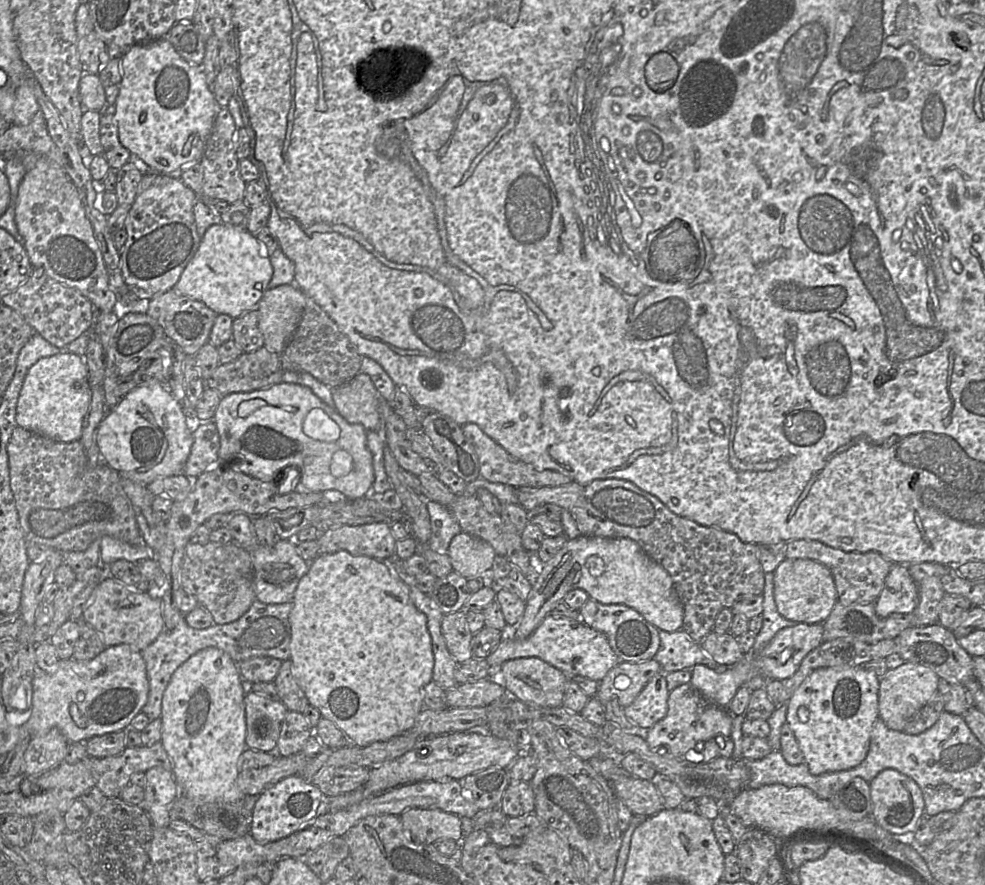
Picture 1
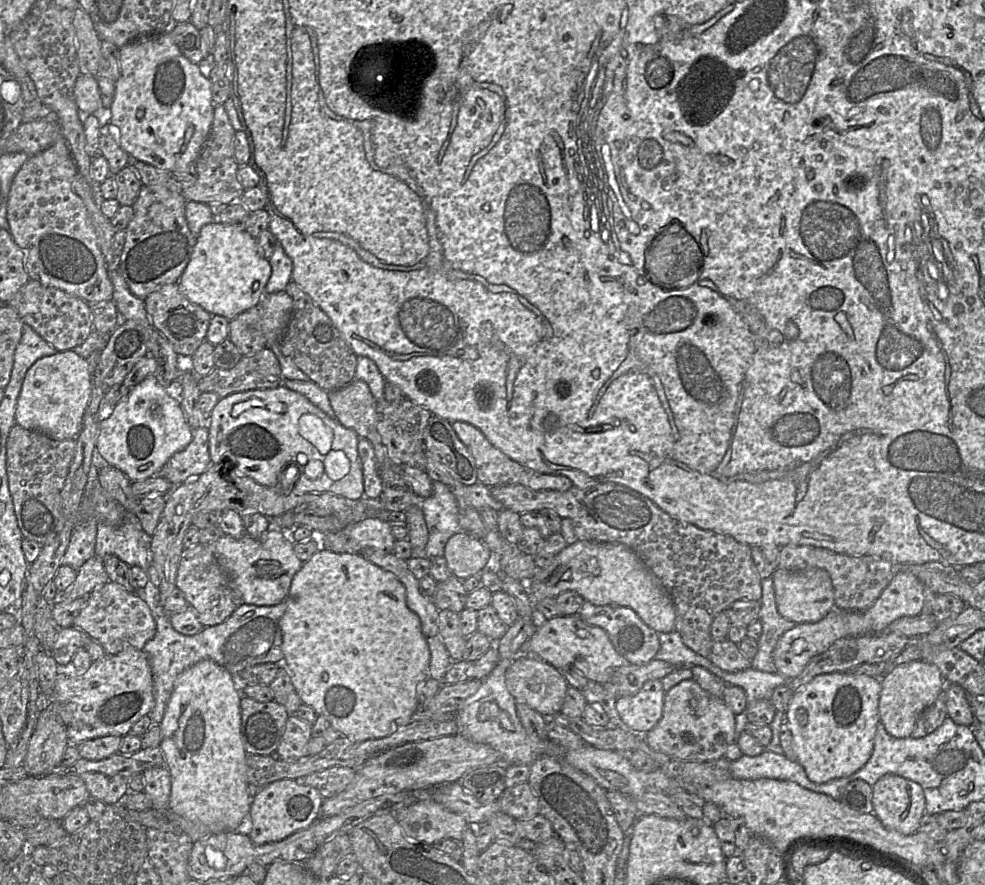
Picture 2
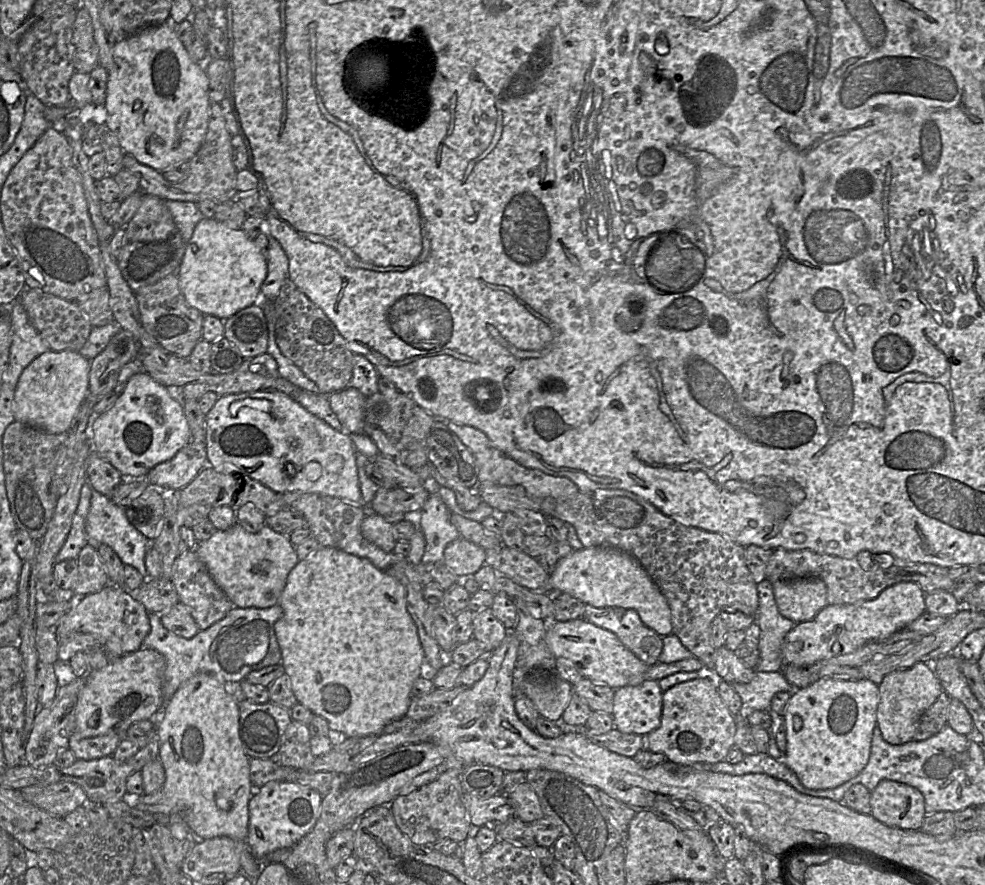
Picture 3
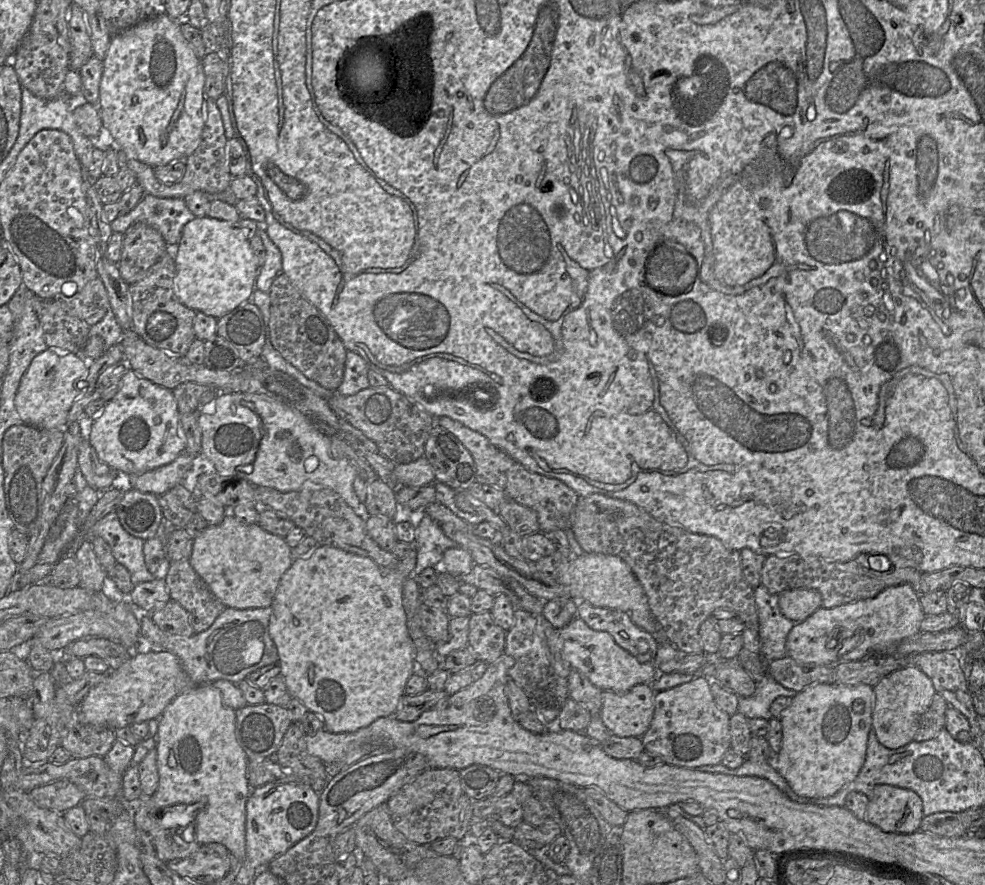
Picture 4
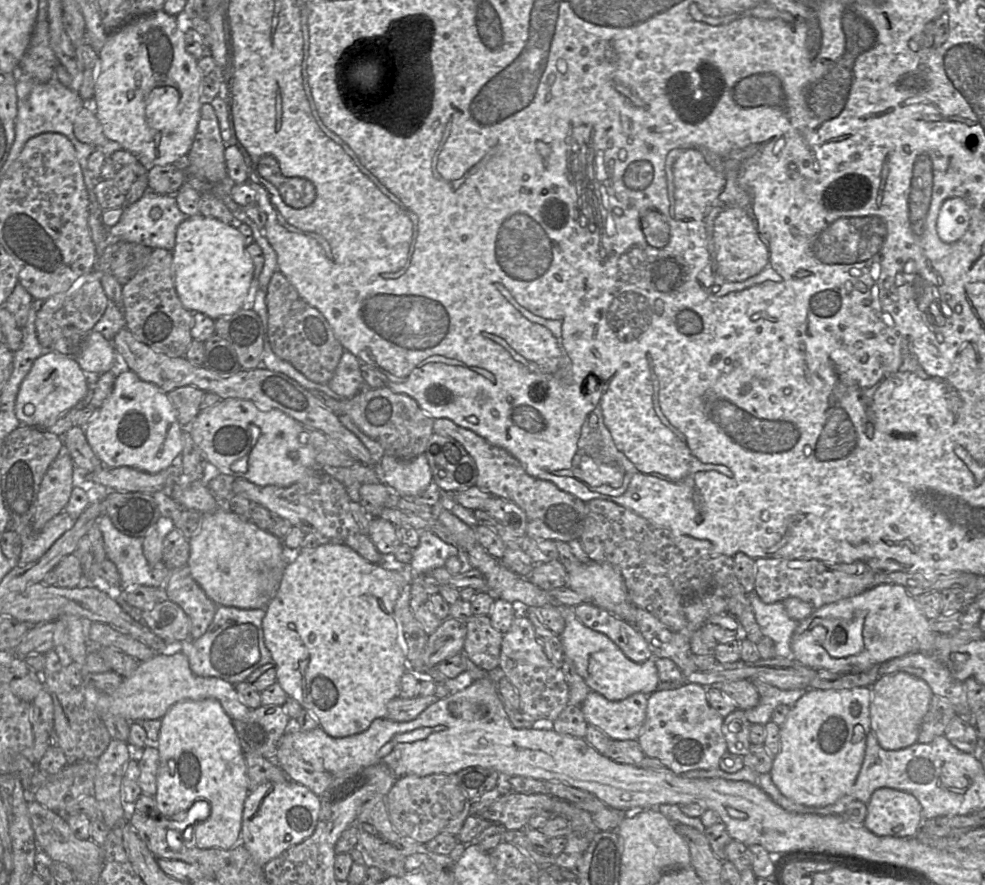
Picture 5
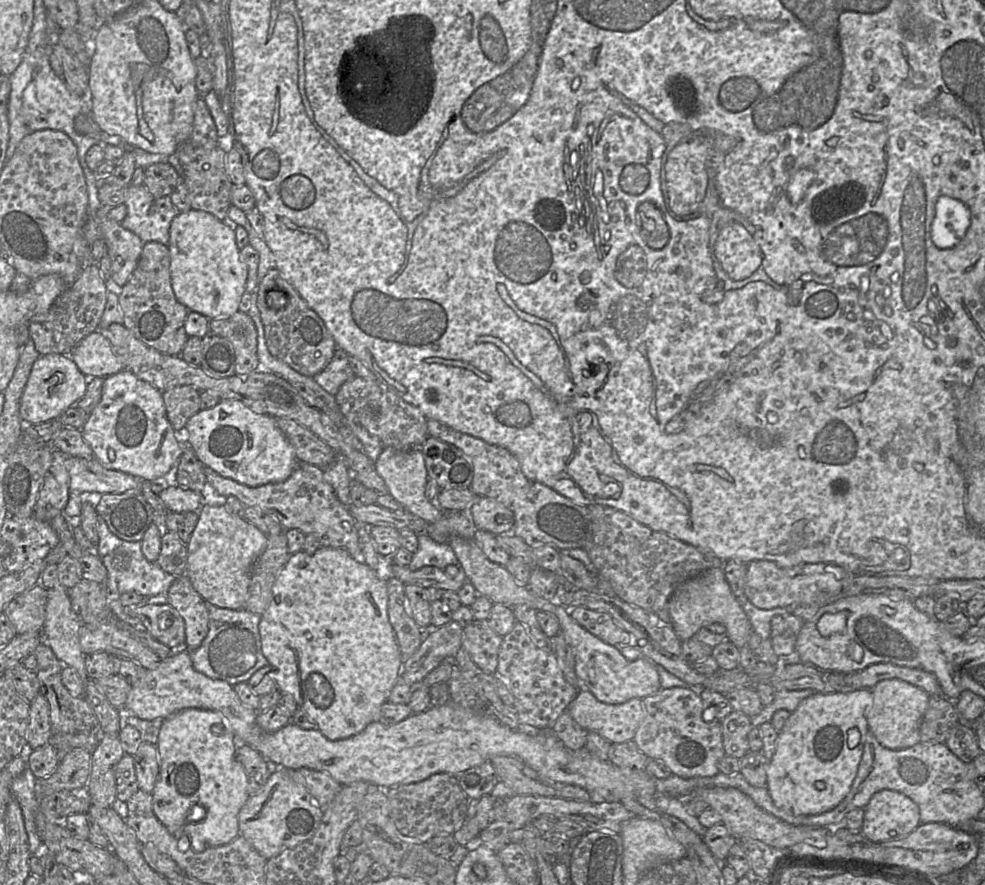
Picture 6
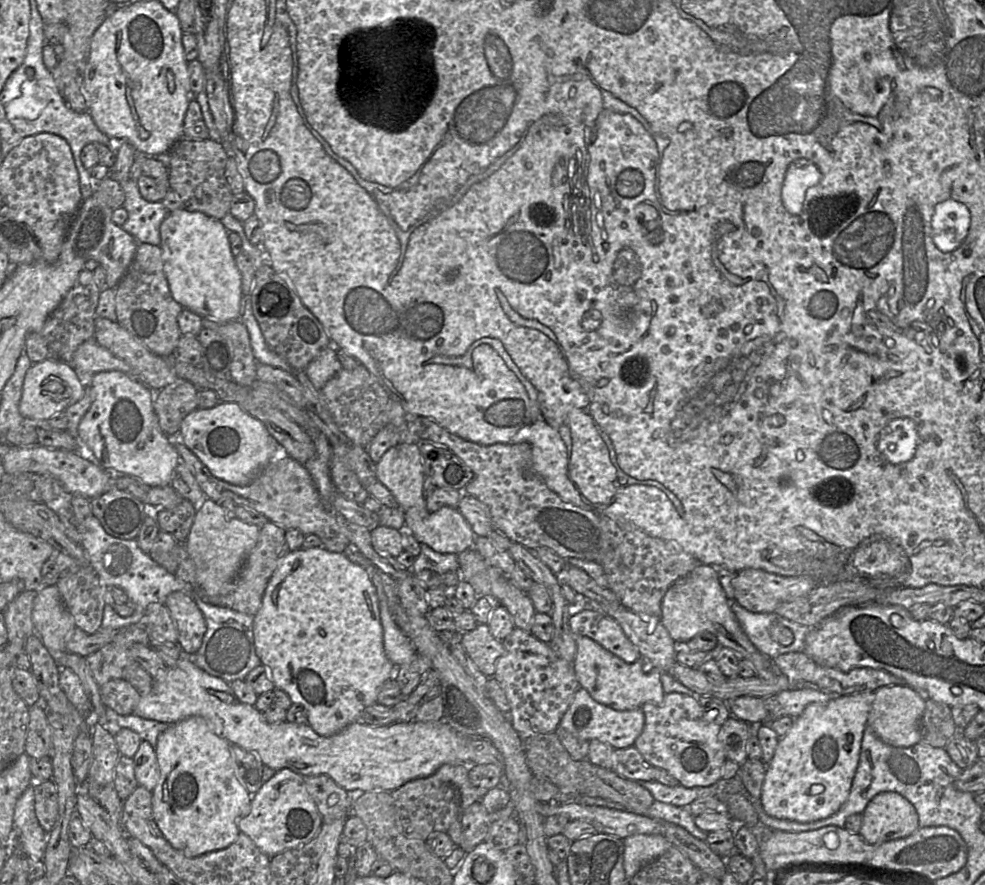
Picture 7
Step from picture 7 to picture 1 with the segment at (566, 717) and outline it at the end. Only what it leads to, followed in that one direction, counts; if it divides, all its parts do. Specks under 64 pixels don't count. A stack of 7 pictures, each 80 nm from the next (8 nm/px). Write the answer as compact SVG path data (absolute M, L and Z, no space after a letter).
M663 671L652 677L636 699L623 709L627 719L641 730L650 729L668 711L667 681Z

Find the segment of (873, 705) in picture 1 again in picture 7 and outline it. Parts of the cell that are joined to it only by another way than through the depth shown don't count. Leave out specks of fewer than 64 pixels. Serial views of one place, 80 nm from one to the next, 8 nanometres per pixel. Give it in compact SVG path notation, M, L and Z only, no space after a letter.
M875 691L840 695L827 703L808 704L793 720L766 766L759 801L767 815L807 823L825 819L839 810L851 790L874 699Z

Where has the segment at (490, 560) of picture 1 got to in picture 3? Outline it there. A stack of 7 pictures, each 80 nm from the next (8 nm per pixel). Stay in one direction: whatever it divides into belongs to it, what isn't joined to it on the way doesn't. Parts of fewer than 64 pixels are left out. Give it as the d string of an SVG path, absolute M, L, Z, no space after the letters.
M460 536L446 546L443 563L462 581L473 577L485 565L485 558L485 549Z

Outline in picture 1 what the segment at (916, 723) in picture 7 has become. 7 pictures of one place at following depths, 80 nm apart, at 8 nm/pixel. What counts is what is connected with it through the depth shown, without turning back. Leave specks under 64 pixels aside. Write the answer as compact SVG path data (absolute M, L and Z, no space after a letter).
M897 658L891 659L889 668L880 678L879 717L889 729L904 731L907 721L938 693L940 677L929 668Z

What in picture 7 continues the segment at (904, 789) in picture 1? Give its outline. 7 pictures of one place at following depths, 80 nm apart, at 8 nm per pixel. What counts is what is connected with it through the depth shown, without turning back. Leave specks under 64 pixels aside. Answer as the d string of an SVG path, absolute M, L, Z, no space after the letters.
M885 791L866 806L859 834L869 844L880 844L907 837L919 828L919 817L912 803L901 794Z

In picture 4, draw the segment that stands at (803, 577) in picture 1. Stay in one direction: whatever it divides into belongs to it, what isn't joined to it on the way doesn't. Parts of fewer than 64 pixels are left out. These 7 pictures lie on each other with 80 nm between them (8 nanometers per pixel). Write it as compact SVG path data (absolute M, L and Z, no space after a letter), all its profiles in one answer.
M788 589L778 594L779 607L789 620L800 623L822 605L819 591L814 589Z

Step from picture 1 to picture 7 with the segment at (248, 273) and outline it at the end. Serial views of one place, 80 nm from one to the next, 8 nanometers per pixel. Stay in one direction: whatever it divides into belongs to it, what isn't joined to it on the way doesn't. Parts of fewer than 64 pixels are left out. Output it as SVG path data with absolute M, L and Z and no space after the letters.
M170 211L160 225L160 247L169 289L184 309L212 321L239 319L242 298L241 274L231 252L228 230L220 220L202 212Z

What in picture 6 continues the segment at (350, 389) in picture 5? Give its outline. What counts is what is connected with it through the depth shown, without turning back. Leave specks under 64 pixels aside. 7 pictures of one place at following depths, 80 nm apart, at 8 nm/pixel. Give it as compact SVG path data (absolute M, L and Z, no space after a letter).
M337 348L328 366L313 378L325 391L335 396L340 387L355 376L349 363L349 355Z

